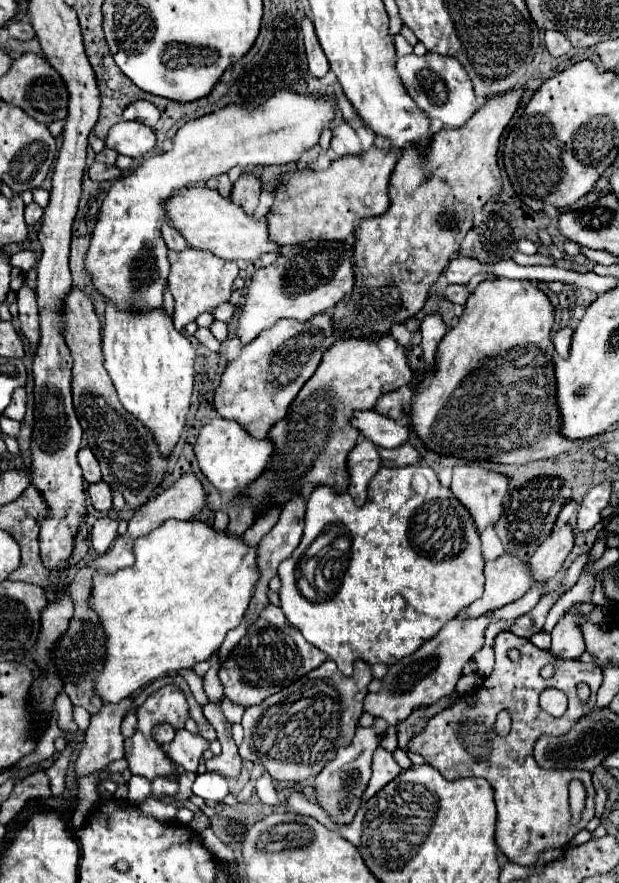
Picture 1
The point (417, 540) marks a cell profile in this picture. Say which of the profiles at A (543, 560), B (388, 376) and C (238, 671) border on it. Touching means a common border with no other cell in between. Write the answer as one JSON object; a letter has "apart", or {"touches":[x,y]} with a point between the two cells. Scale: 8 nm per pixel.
{"A":"apart","B":{"touches":[328,486]},"C":{"touches":[302,633]}}

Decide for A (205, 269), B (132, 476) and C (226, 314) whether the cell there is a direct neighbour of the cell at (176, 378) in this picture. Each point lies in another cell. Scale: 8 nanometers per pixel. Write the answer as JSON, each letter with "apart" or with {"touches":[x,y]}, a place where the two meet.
{"A":{"touches":[174,326]},"B":{"touches":[122,403]},"C":"apart"}

